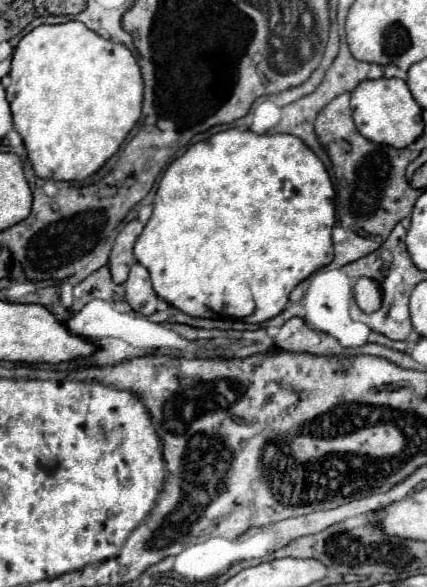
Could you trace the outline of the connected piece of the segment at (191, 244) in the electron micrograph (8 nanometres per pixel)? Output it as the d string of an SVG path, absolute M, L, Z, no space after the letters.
M227 129L221 133L215 133L207 141L199 141L191 145L179 159L175 159L167 171L163 173L157 195L155 195L155 207L153 215L145 225L145 231L135 241L135 259L149 271L155 293L165 299L169 305L181 309L187 315L193 317L207 317L207 319L243 319L247 323L263 323L275 315L279 315L289 299L289 293L297 283L307 279L313 271L329 265L333 261L333 241L331 241L331 229L335 225L335 191L329 179L329 173L325 171L325 165L319 161L319 157L299 139L289 135L257 135L253 131L239 131L239 129Z

